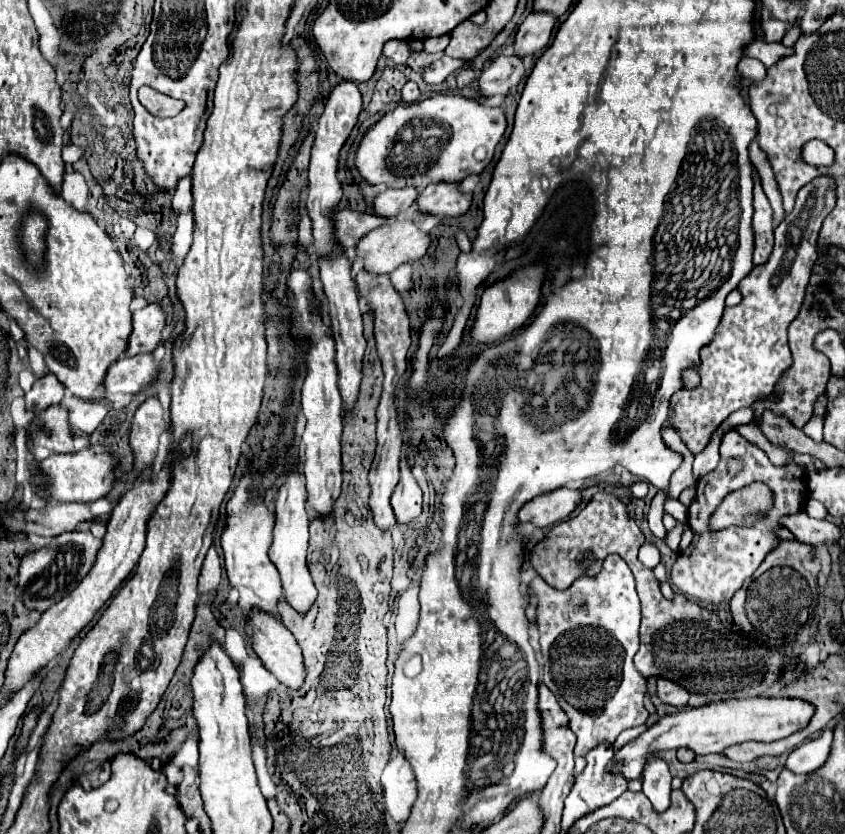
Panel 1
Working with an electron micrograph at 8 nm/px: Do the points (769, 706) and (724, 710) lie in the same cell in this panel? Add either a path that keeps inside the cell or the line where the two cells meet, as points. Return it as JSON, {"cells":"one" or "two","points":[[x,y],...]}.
{"cells":"one","points":[[746,705]]}

